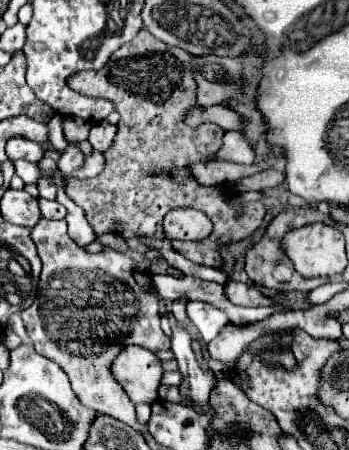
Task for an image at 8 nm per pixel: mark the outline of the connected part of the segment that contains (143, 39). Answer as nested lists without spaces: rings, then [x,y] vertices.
[[[142,28],[134,40],[126,42],[110,56],[102,70],[78,72],[68,78],[72,90],[112,100],[120,122],[112,146],[104,152],[104,172],[86,180],[69,180],[66,194],[86,212],[96,234],[114,232],[118,224],[120,236],[128,242],[138,234],[166,238],[162,220],[170,210],[200,210],[214,224],[210,238],[198,242],[172,240],[172,247],[194,264],[222,270],[220,246],[254,236],[266,208],[262,202],[250,202],[244,206],[242,214],[236,214],[218,186],[200,186],[188,174],[186,164],[210,160],[220,150],[224,134],[216,124],[204,124],[200,130],[192,130],[182,122],[186,110],[196,106],[196,82],[192,78],[190,60],[192,56],[188,52],[166,46]]]

